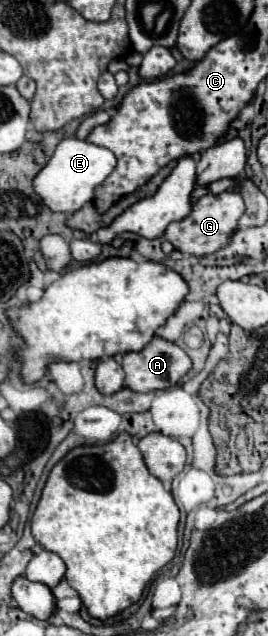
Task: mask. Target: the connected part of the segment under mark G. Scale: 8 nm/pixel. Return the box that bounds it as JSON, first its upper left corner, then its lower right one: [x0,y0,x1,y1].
[164,191,244,257]

